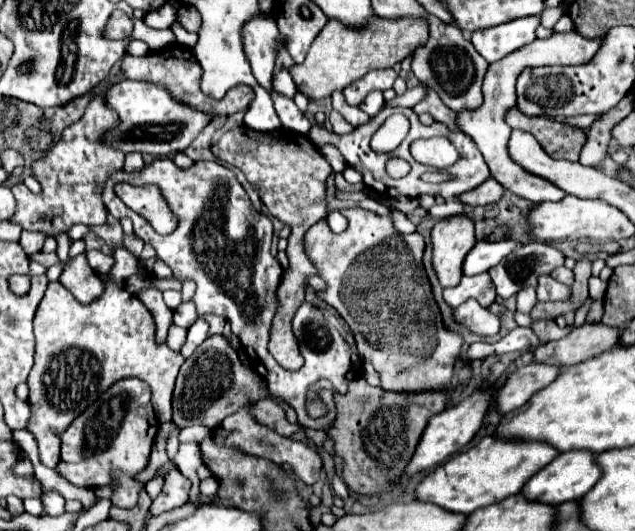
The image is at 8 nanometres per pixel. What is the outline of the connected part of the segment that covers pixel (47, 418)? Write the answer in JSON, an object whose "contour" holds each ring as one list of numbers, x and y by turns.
{"contour":[[119,249,115,253,115,267,113,267,113,281,105,285,105,293,91,305,81,305,69,289,65,289,59,281,49,283,49,289,45,291,45,297,41,299,33,327,35,327,35,365,29,373,27,385,29,385,29,407,33,411,29,431,35,433,39,443,39,457,47,467,57,467,59,459,59,445,57,433,63,431,81,411,85,411,95,399,99,399,105,389,109,389,115,381,125,377,139,377,145,383,149,383,152,391,151,403,159,421,171,421,171,393,173,385,179,373,179,367,183,363,183,357,179,353,173,353,169,347,159,347,155,343,155,321,149,309,133,297,129,291,121,287,121,283,139,271,139,261,135,255,131,255,127,249]]}

